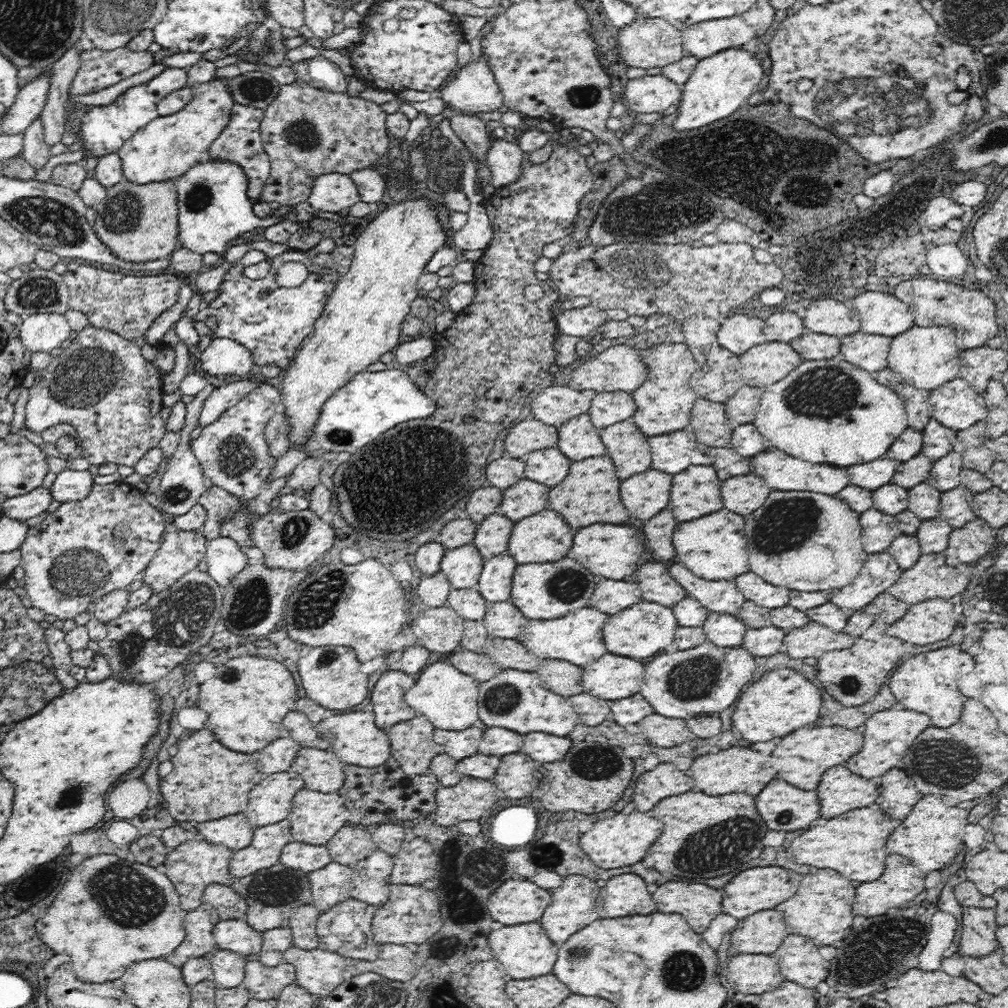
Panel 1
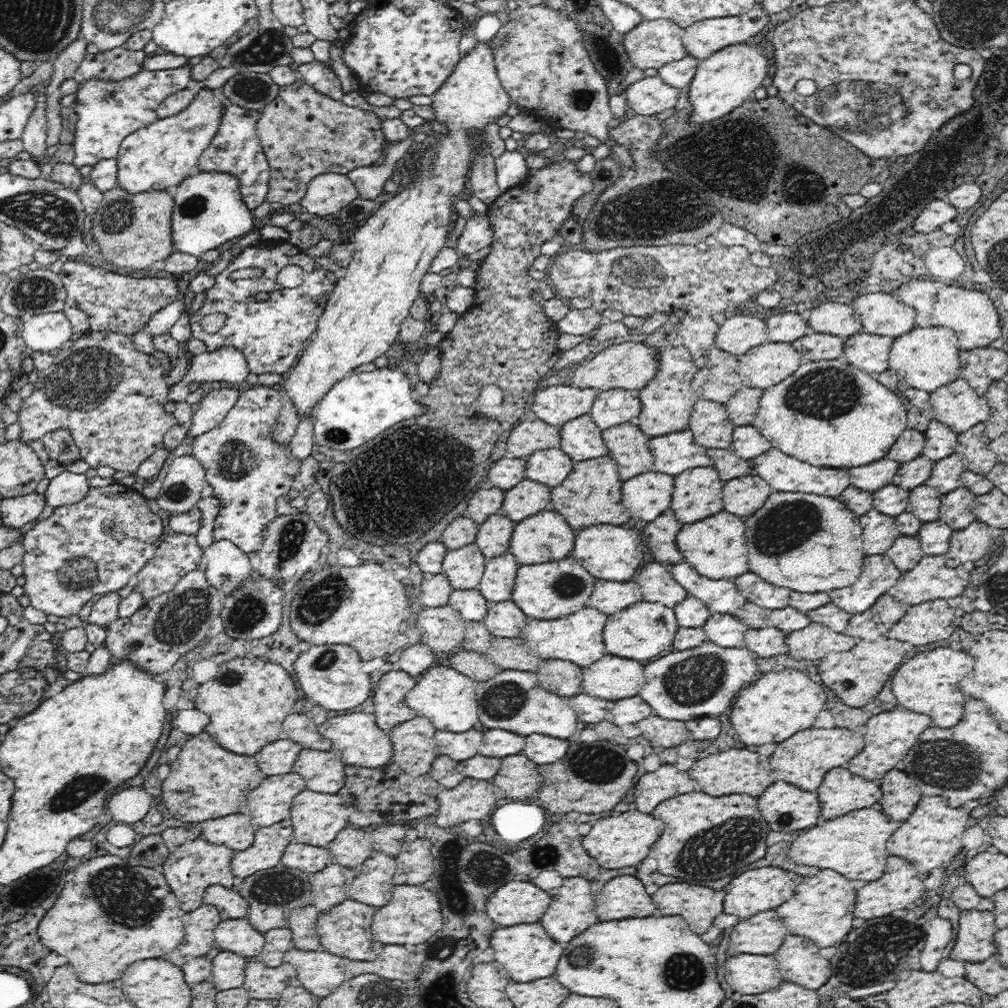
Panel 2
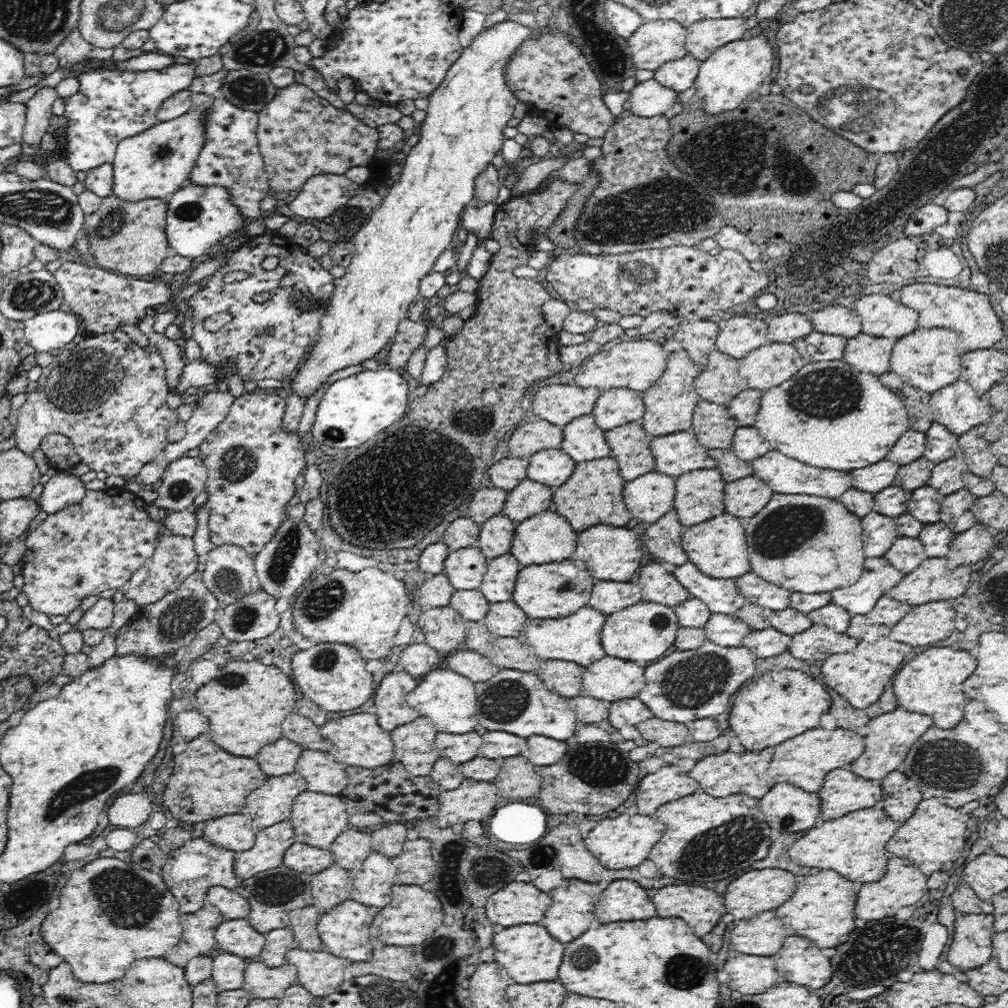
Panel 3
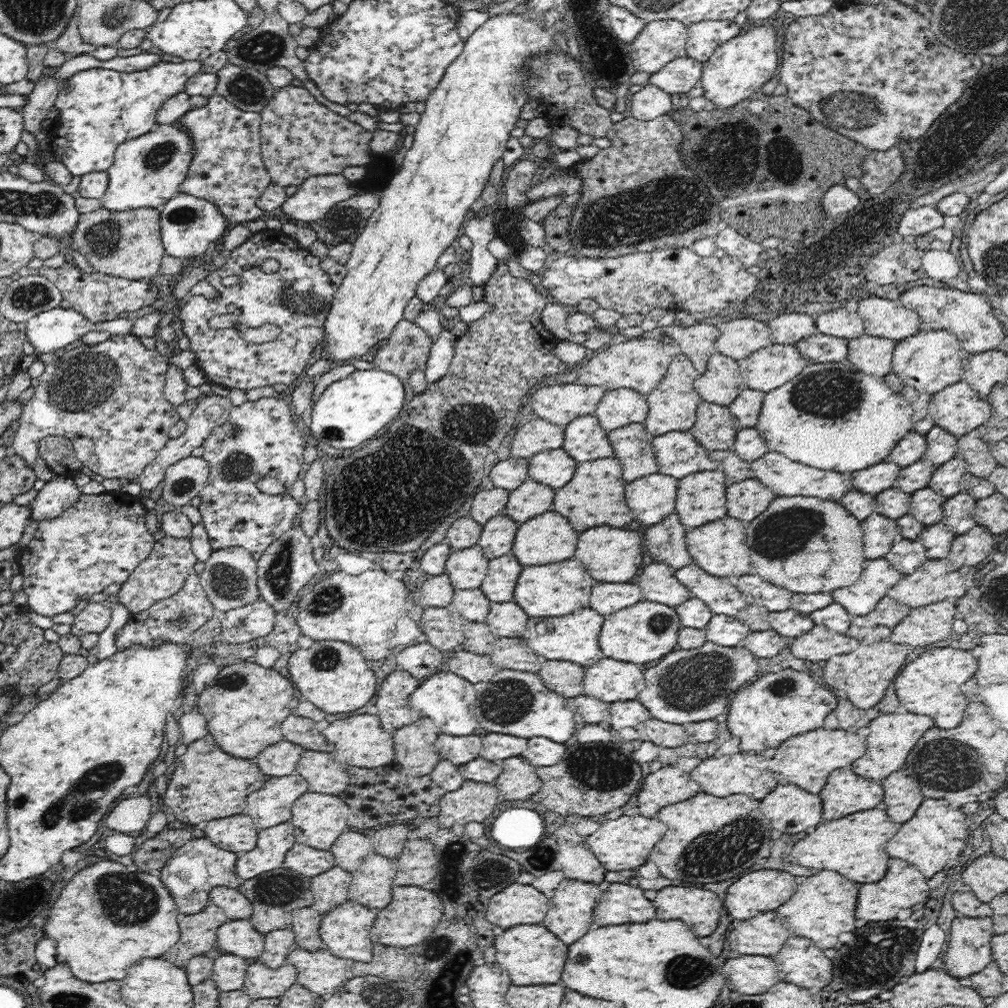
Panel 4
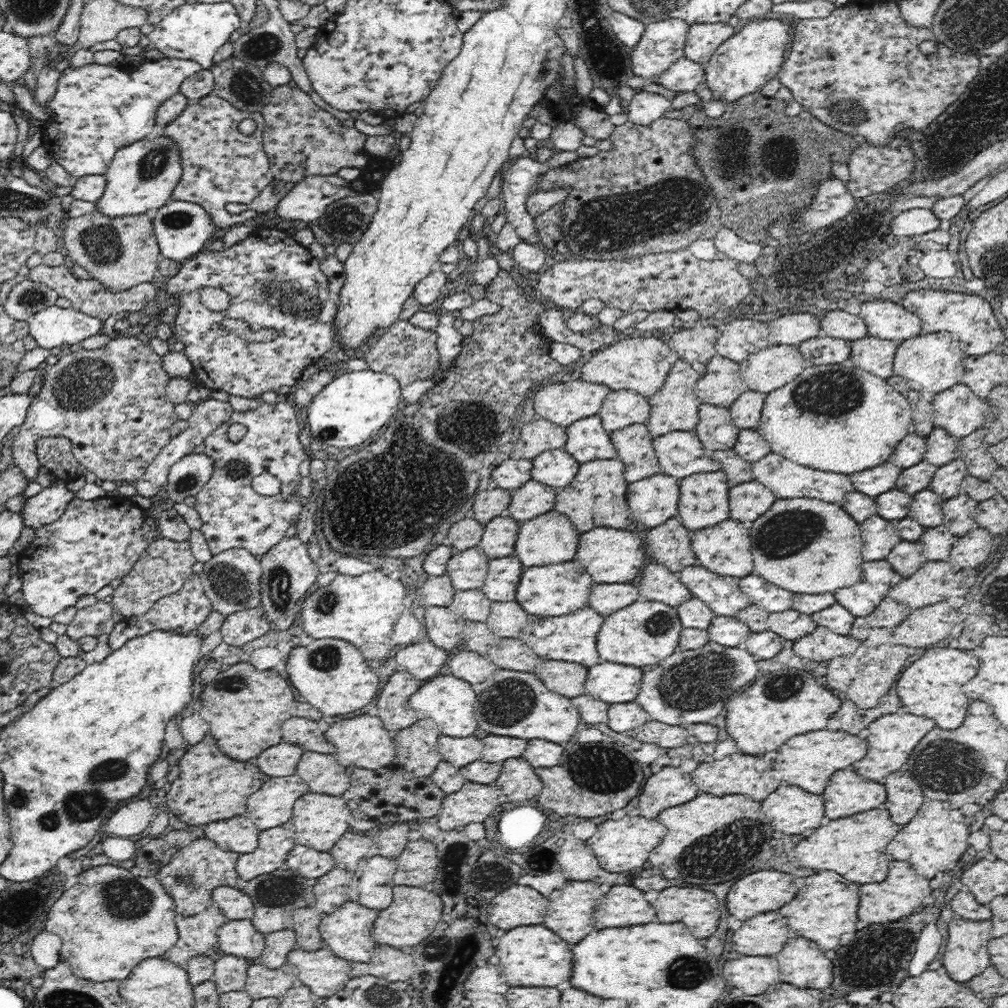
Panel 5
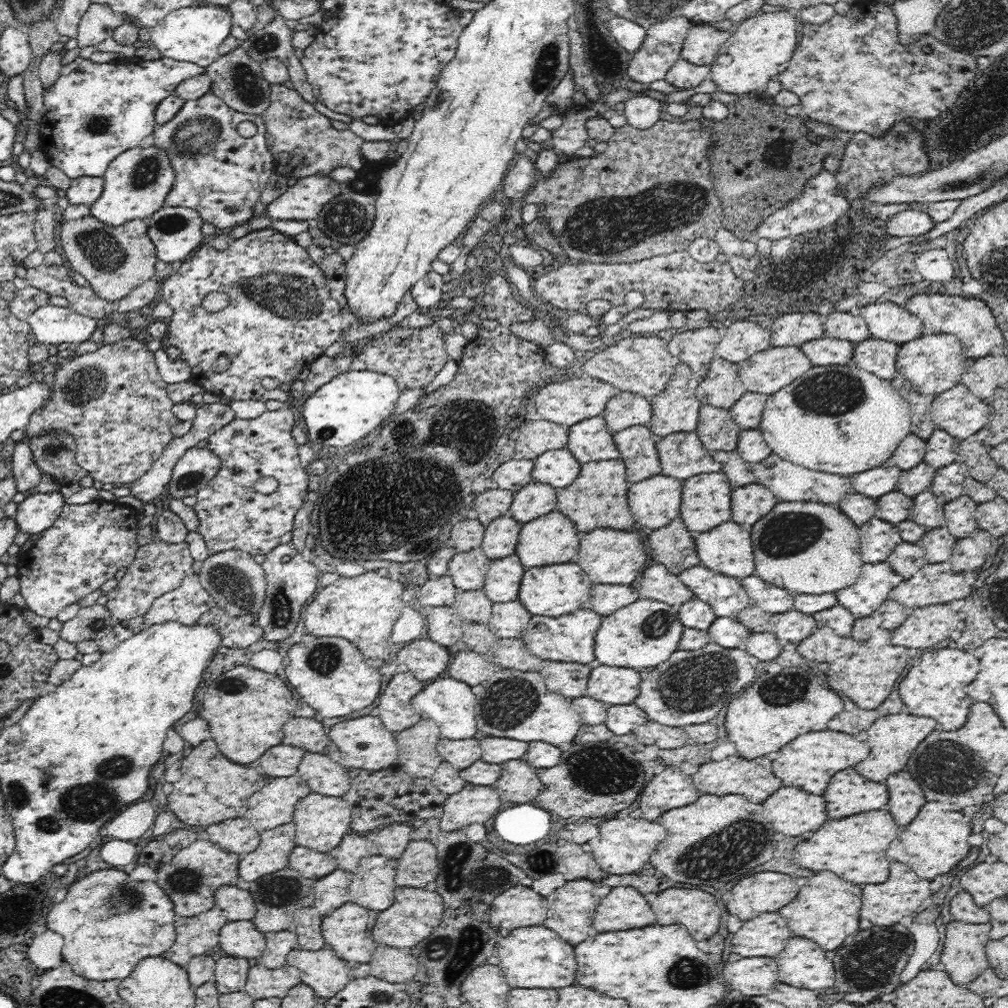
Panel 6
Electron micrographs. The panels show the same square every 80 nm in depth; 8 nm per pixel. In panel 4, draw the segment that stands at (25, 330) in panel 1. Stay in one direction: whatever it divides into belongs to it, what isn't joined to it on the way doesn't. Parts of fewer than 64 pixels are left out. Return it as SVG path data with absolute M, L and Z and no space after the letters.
M52 308L46 312L40 312L36 316L32 316L25 322L27 328L27 337L34 345L35 352L40 354L46 354L46 352L52 352L58 350L58 348L64 348L68 344L72 344L77 340L81 340L87 332L92 330L98 332L109 332L114 335L127 335L133 325L132 319L126 318L114 318L114 320L108 320L108 322L92 322L88 320L82 313L76 312L76 310L69 308Z

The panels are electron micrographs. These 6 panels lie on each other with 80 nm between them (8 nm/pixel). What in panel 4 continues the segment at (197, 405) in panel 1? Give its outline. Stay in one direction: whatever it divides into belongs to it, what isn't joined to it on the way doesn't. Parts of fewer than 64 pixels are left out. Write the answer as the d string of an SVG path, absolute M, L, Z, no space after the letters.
M184 456L165 472L163 498L177 509L198 496L209 479L210 465L201 456Z

